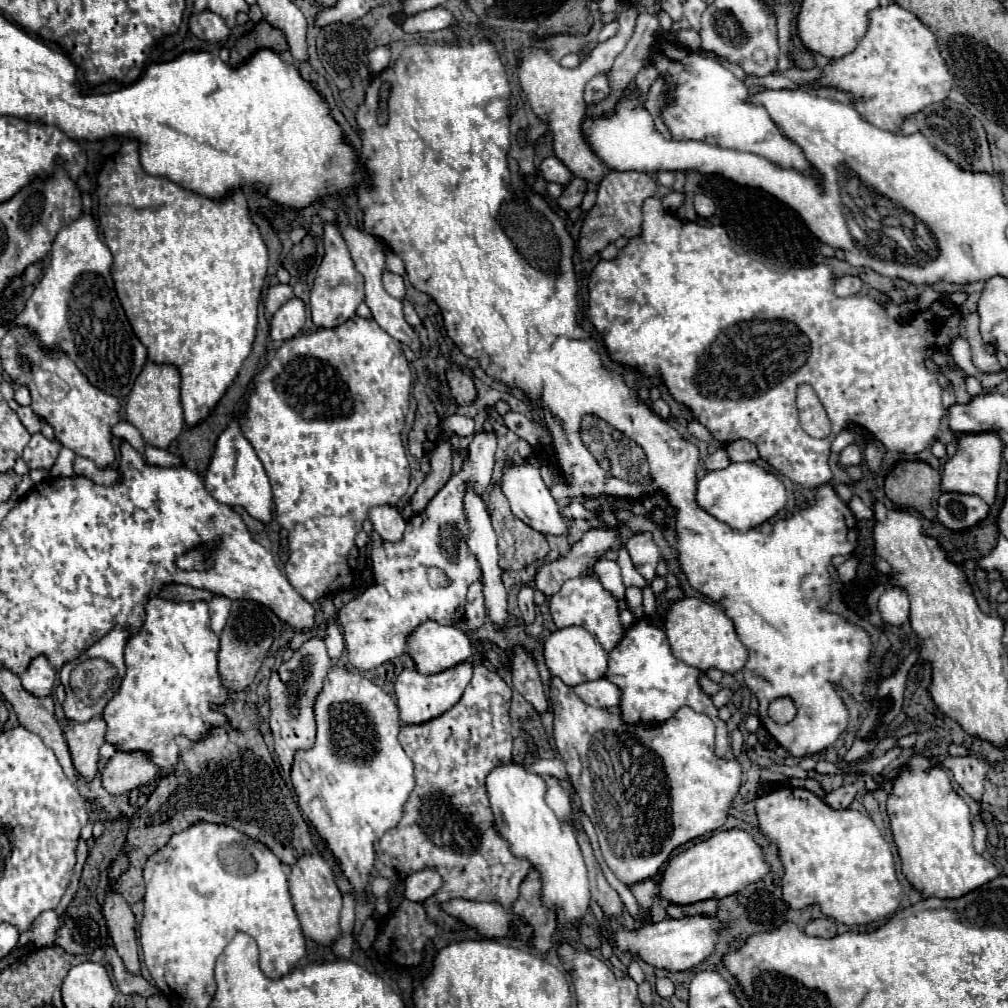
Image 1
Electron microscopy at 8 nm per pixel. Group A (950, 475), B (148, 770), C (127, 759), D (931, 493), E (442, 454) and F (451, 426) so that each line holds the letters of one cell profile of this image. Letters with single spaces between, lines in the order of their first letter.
A
B C
D
E
F

